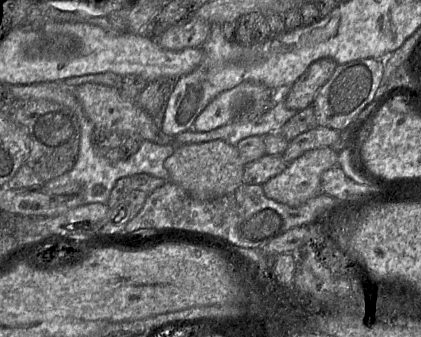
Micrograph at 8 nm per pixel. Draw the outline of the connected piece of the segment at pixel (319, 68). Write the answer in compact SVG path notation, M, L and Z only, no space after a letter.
M330 58L313 62L293 83L284 103L287 108L301 111L310 106L319 89L333 74L337 63Z

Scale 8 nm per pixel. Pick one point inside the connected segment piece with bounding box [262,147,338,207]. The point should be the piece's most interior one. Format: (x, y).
(301, 180)

